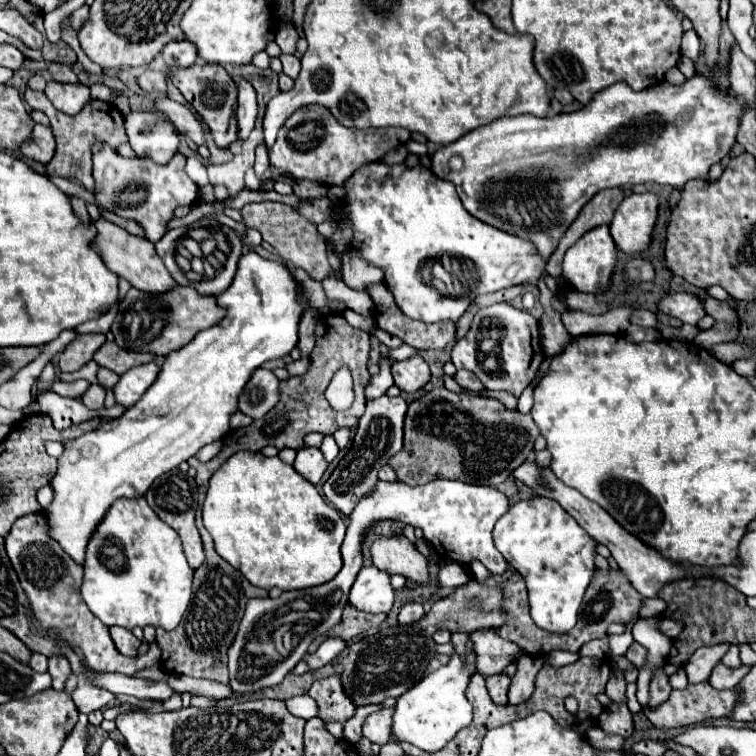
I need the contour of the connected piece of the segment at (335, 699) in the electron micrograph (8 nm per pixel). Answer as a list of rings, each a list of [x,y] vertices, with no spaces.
[[[340,675],[316,681],[310,691],[318,703],[318,717],[326,723],[346,723],[356,711],[354,701],[346,695],[342,687]]]

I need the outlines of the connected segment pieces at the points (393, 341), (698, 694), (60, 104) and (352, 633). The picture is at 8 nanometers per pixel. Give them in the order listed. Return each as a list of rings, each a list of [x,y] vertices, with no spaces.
[[[374,329],[372,331],[386,347],[390,347],[390,349],[394,349],[394,347],[400,347],[402,345],[402,341],[398,339],[398,337],[394,337],[394,335],[390,335],[390,333],[386,333],[386,331],[382,331],[382,329]]]
[[[702,681],[702,683],[688,685],[684,691],[672,691],[670,699],[664,701],[658,709],[652,711],[652,709],[644,707],[644,713],[656,727],[682,727],[682,725],[698,723],[698,721],[704,721],[704,719],[710,719],[710,717],[730,715],[734,711],[736,703],[738,703],[738,695],[740,695],[738,687],[728,689],[728,691],[718,691],[708,681]]]
[[[58,81],[46,83],[46,95],[52,101],[56,109],[68,115],[76,115],[88,101],[90,101],[90,89],[86,85],[66,85]]]
[[[348,603],[346,609],[344,609],[342,623],[336,625],[330,633],[320,635],[316,641],[312,641],[312,645],[310,645],[308,651],[310,653],[316,651],[320,647],[320,643],[324,643],[324,639],[328,639],[328,637],[340,637],[346,643],[350,643],[354,637],[358,637],[362,633],[368,633],[370,629],[380,627],[386,619],[388,619],[388,613],[364,613],[364,611],[358,611],[354,605]]]

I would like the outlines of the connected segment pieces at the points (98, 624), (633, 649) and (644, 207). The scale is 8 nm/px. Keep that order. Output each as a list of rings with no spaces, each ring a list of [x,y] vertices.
[[[44,511],[24,515],[20,521],[16,521],[16,525],[12,525],[12,531],[6,537],[6,553],[18,573],[22,589],[28,595],[40,627],[48,633],[48,637],[64,639],[78,647],[92,669],[104,673],[116,671],[124,675],[136,675],[138,671],[148,669],[160,661],[161,650],[156,642],[151,643],[148,653],[142,657],[124,657],[116,649],[108,627],[96,615],[92,615],[78,595],[78,585],[82,583],[82,565],[72,561],[72,557],[68,557],[68,553],[50,537],[48,517]]]
[[[632,643],[624,655],[630,663],[634,663],[634,667],[642,667],[644,661],[646,661],[646,649],[640,645],[640,643]]]
[[[634,193],[626,197],[614,213],[610,235],[624,253],[644,251],[650,243],[658,211],[658,197],[652,193]]]

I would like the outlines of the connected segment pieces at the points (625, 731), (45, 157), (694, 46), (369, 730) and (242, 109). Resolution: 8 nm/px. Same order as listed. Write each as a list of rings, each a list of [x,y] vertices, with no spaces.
[[[612,703],[608,709],[612,709],[612,711],[604,711],[600,715],[598,727],[604,729],[604,733],[608,733],[608,735],[630,737],[634,731],[634,721],[632,721],[630,709],[624,703]]]
[[[36,125],[34,131],[32,131],[32,137],[26,139],[18,147],[18,153],[22,157],[26,157],[28,161],[36,161],[36,163],[46,165],[52,159],[52,155],[54,155],[54,135],[52,135],[52,129],[44,127],[44,125]]]
[[[686,31],[684,37],[682,37],[682,53],[686,57],[690,57],[692,61],[698,59],[700,55],[700,39],[696,35],[696,31]]]
[[[380,709],[364,721],[362,733],[366,739],[378,745],[386,745],[392,739],[392,713],[394,709]]]
[[[238,79],[238,129],[240,129],[240,143],[248,139],[250,131],[254,129],[256,115],[258,115],[258,103],[256,103],[256,91],[252,89],[252,83],[248,79]]]

